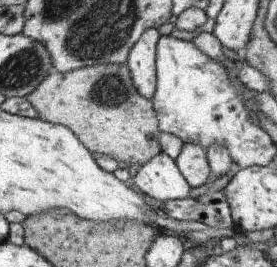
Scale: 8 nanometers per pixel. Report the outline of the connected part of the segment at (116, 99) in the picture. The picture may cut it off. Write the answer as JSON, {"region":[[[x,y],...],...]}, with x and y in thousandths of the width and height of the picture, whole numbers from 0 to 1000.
{"region":[[[354,240],[238,273],[195,266],[94,367],[148,449],[256,483],[332,577],[372,573],[433,610],[516,622],[588,566],[552,375],[498,348],[458,240]]]}

